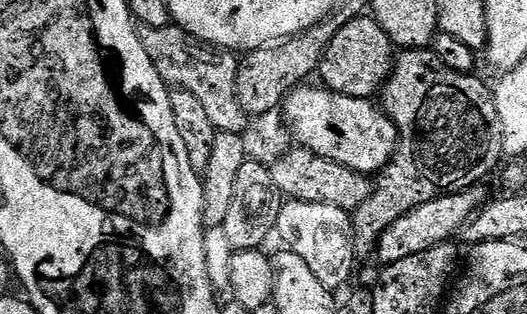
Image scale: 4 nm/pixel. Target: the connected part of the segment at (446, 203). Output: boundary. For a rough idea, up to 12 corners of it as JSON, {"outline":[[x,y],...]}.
{"outline":[[473,186],[422,202],[380,235],[387,266],[447,244],[485,203]]}

